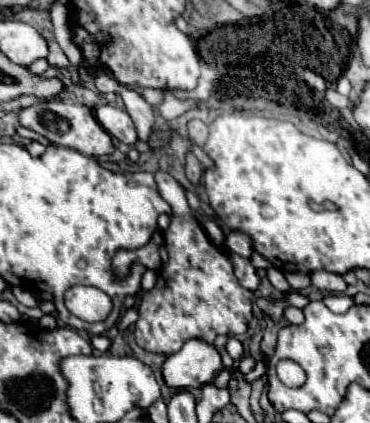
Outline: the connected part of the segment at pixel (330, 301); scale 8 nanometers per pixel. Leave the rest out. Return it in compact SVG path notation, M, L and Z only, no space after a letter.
M329 294L323 299L324 304L334 313L345 313L354 303L354 299L344 295Z

